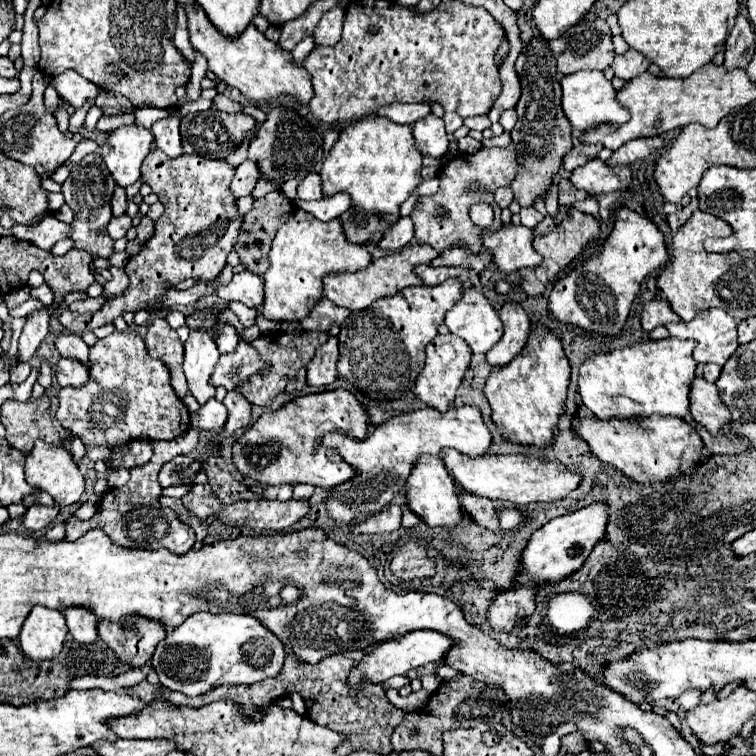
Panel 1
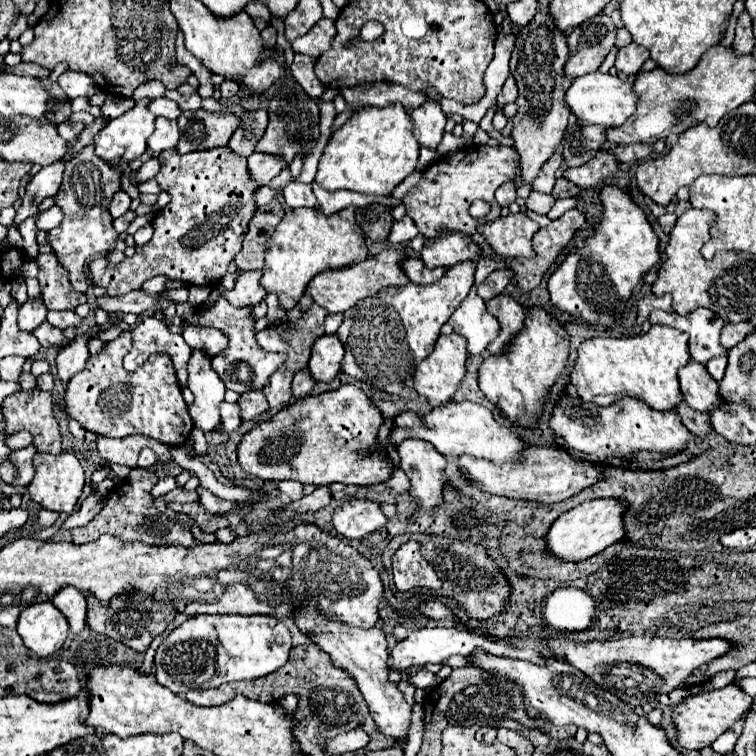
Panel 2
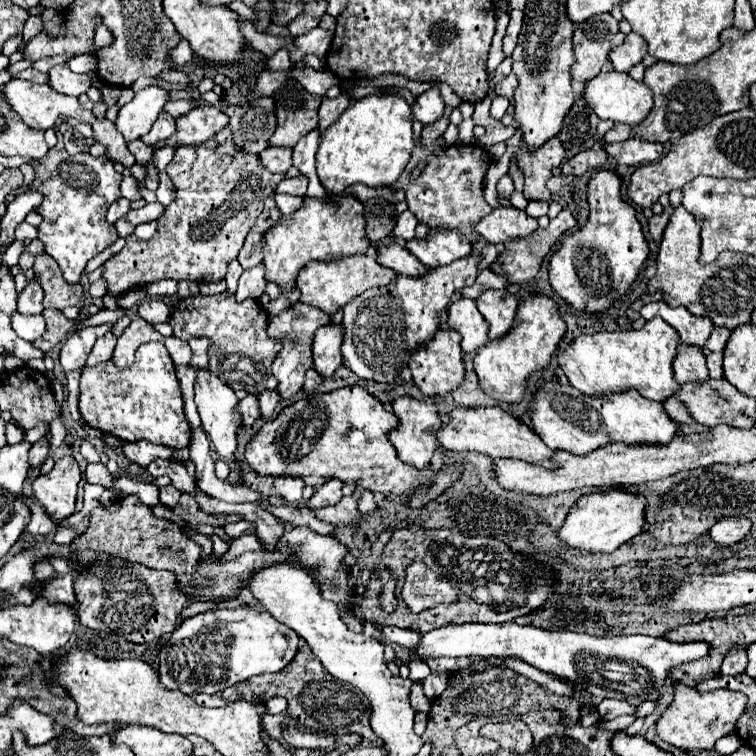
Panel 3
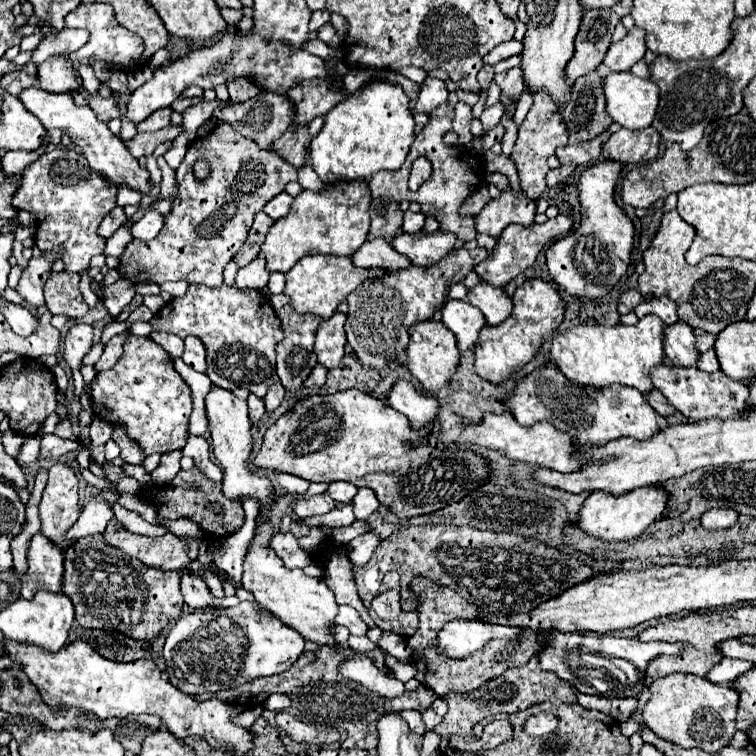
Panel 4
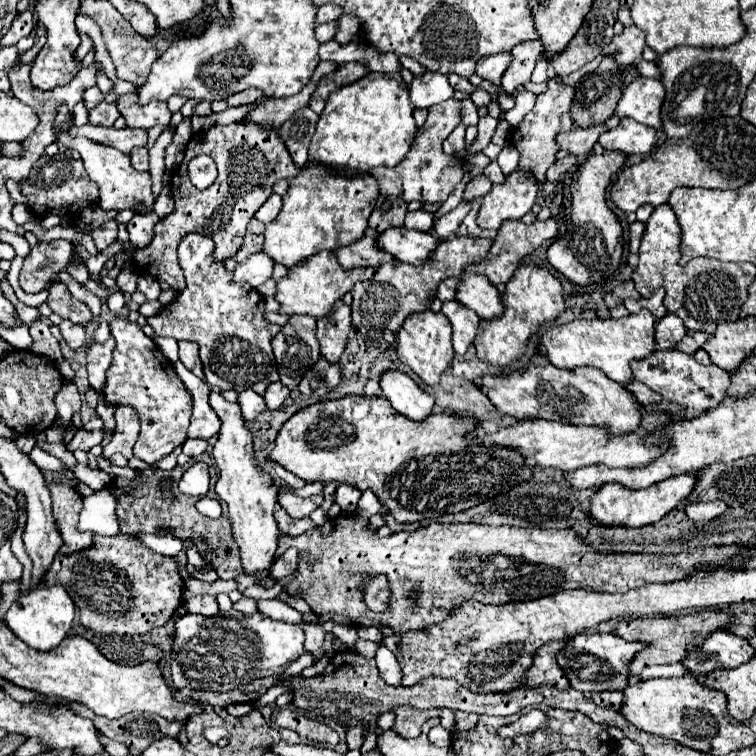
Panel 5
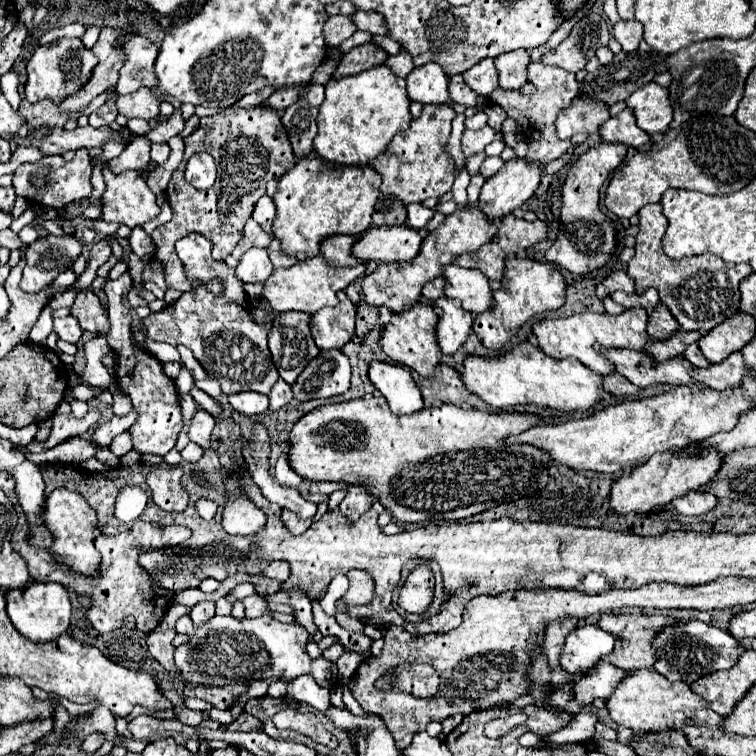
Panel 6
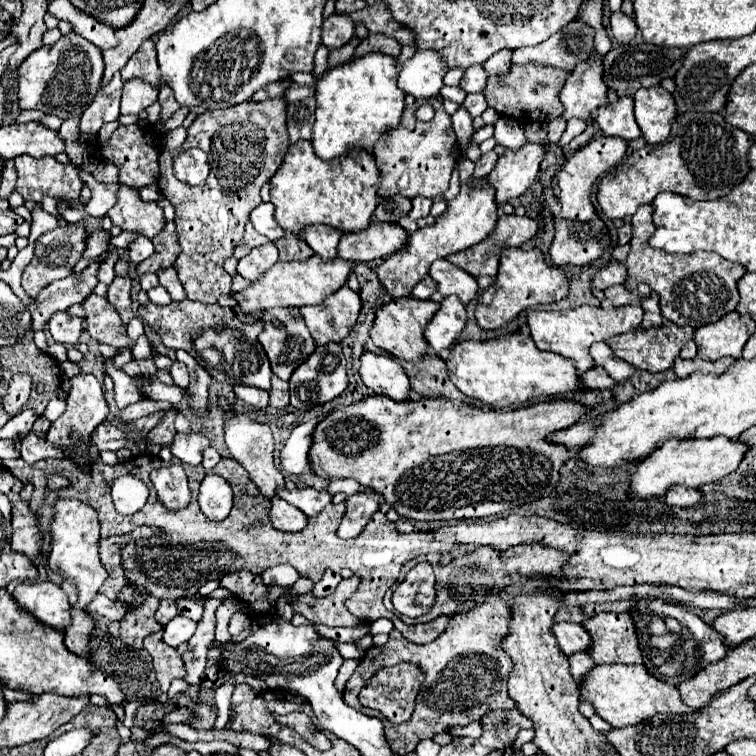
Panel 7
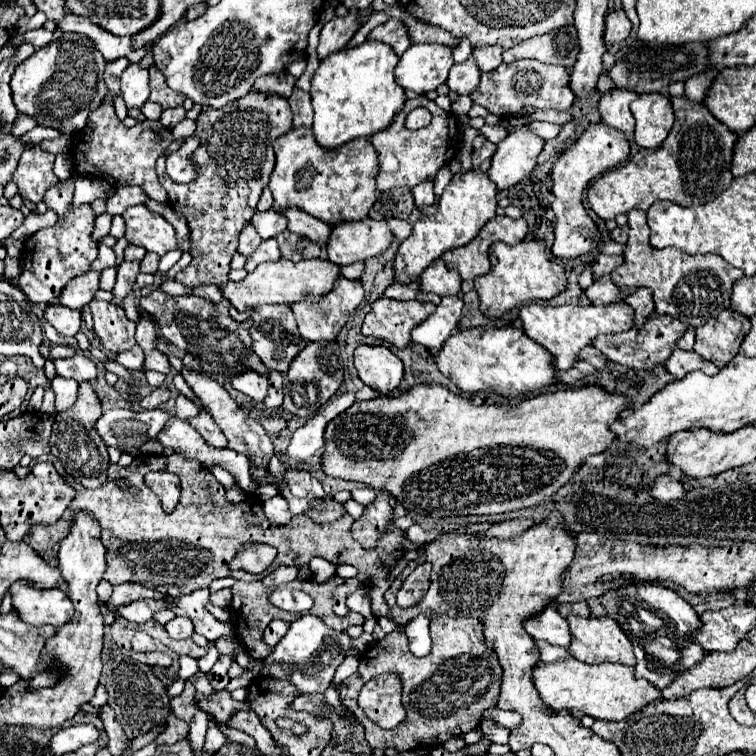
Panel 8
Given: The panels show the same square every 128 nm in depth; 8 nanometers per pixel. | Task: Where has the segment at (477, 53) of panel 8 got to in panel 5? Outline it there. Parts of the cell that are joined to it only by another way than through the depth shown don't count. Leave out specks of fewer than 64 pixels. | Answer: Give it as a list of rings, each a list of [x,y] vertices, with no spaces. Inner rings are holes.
[[[526,40],[512,48],[514,60],[508,66],[508,70],[504,72],[502,84],[500,84],[506,94],[514,92],[518,86],[522,86],[530,80],[532,70],[536,66],[536,58],[540,56],[540,52],[542,52],[542,44],[538,40]]]

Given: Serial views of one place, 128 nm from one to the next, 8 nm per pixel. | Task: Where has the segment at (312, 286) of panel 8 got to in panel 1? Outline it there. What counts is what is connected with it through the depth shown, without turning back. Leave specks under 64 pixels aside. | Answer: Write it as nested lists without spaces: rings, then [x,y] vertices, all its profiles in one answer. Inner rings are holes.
[[[408,246],[400,252],[394,252],[390,256],[384,256],[376,262],[372,262],[368,268],[360,270],[360,272],[342,272],[342,274],[332,274],[326,276],[324,280],[324,296],[328,300],[332,300],[336,306],[344,306],[348,310],[362,310],[368,308],[372,302],[376,302],[378,298],[388,298],[394,292],[400,292],[406,286],[420,286],[422,280],[420,276],[414,272],[416,266],[420,264],[430,264],[434,260],[434,256],[438,256],[434,252],[432,246]]]

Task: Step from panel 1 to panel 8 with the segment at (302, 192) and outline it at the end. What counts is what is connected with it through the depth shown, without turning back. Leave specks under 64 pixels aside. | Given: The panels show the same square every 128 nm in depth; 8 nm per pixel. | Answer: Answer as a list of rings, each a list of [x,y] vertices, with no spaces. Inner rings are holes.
[[[266,210],[266,212],[256,212],[252,216],[250,224],[256,228],[256,232],[260,234],[262,240],[268,240],[268,238],[274,238],[276,234],[284,232],[288,220],[276,210]]]

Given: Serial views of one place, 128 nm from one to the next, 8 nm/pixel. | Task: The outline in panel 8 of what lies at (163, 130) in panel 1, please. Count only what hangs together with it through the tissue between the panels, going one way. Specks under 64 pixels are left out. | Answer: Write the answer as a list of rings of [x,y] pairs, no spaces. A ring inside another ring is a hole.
[[[130,64],[122,74],[122,96],[128,108],[142,108],[150,96],[148,70],[138,64]]]

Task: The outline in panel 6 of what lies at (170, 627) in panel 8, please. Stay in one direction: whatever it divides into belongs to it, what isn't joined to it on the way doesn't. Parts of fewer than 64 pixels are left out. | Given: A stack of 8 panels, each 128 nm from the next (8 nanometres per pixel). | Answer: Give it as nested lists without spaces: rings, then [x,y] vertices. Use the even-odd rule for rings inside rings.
[[[182,616],[176,622],[176,632],[178,634],[186,634],[190,640],[182,646],[176,648],[174,654],[174,662],[180,670],[180,678],[186,684],[194,684],[194,686],[224,686],[228,682],[236,682],[236,684],[246,684],[258,678],[268,678],[268,680],[278,680],[286,674],[288,680],[300,676],[300,674],[308,674],[312,672],[316,682],[324,688],[330,688],[336,684],[338,674],[336,674],[336,664],[326,662],[324,658],[318,660],[310,660],[310,656],[306,654],[304,646],[308,642],[308,632],[304,626],[300,624],[282,624],[278,620],[274,620],[272,616],[260,616],[260,618],[242,618],[236,620],[232,616],[214,616],[212,620],[208,620],[202,626],[194,626],[190,616]]]

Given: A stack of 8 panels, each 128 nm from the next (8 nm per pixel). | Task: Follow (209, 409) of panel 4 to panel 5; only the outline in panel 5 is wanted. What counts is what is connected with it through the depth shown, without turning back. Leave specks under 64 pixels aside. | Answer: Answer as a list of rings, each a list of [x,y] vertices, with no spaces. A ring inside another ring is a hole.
[[[210,392],[210,404],[212,410],[218,414],[218,418],[222,420],[222,428],[218,432],[218,440],[212,450],[216,468],[220,470],[220,478],[216,482],[216,494],[220,500],[228,504],[232,532],[240,548],[242,568],[246,574],[254,578],[272,578],[270,570],[274,564],[274,554],[280,536],[274,520],[274,506],[278,504],[278,494],[280,494],[278,486],[272,480],[272,476],[268,476],[254,460],[252,434],[246,428],[240,404],[228,402],[220,392]]]

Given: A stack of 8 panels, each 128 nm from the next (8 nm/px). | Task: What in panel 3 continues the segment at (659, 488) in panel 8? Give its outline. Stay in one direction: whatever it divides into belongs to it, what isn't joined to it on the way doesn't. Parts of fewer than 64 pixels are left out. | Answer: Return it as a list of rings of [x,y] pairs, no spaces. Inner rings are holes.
[[[724,518],[710,528],[710,536],[720,546],[734,546],[750,534],[750,526],[748,518]]]

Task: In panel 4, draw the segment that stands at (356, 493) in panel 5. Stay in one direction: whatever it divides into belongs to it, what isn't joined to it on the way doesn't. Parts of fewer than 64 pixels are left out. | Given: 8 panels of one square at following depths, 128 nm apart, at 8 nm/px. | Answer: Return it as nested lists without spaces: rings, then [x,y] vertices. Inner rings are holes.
[[[330,482],[326,494],[336,502],[350,502],[356,496],[356,486],[348,482]]]

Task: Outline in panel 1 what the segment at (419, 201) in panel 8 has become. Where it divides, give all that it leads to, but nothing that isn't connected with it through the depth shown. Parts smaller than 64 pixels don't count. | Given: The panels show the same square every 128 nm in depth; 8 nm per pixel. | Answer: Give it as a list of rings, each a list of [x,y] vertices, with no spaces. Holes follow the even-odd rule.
[[[406,216],[406,218],[400,218],[384,236],[382,240],[378,242],[380,248],[384,250],[402,250],[404,246],[408,246],[414,238],[414,228],[412,228],[412,220]]]

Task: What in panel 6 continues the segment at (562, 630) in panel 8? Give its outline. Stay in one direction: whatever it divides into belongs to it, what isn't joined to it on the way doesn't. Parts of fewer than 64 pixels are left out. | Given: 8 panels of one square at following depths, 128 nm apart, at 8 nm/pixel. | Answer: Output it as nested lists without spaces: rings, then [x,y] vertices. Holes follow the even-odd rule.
[[[582,626],[570,632],[566,638],[566,646],[560,656],[562,668],[572,676],[572,680],[580,680],[590,668],[594,668],[594,662],[600,662],[600,642],[614,642],[614,636],[600,630],[598,626]],[[598,654],[598,660],[590,658]]]

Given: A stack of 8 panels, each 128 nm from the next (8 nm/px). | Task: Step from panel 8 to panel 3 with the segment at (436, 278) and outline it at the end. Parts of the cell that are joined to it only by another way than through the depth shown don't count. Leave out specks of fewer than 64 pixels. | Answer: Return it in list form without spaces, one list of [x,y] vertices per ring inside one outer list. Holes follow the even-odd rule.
[[[486,290],[478,300],[478,310],[490,326],[490,340],[504,336],[512,324],[518,310],[518,300],[506,290]]]

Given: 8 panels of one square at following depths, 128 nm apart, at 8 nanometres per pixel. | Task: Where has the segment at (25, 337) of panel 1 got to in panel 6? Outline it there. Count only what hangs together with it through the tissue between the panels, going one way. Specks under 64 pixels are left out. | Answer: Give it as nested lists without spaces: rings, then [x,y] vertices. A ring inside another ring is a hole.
[[[46,236],[26,248],[26,266],[22,270],[20,288],[24,292],[40,292],[60,272],[72,268],[82,252],[82,242],[74,236]]]

